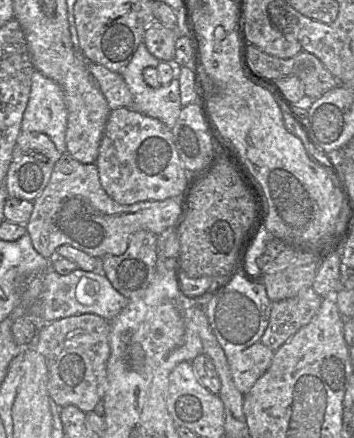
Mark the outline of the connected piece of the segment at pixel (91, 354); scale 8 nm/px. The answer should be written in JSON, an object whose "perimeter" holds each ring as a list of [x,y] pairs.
{"perimeter":[[[90,313],[55,320],[40,329],[36,348],[46,359],[48,392],[57,405],[74,405],[84,413],[94,411],[105,392],[109,332],[110,322]]]}

